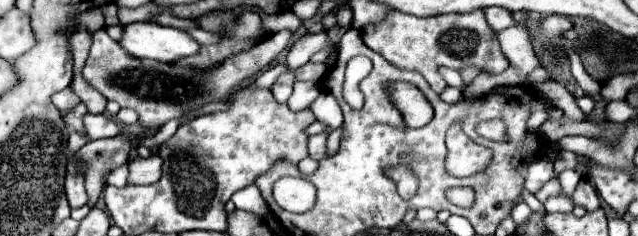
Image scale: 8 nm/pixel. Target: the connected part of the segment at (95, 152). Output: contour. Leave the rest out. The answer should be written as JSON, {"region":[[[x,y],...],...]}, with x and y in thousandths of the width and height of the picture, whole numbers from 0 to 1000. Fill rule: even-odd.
{"region":[[[185,568],[179,585],[163,593],[141,593],[135,619],[129,619],[113,678],[135,695],[135,805],[141,831],[141,873],[154,847],[157,814],[166,788],[166,746],[176,712],[197,695],[204,661],[207,593],[201,568]]]}

